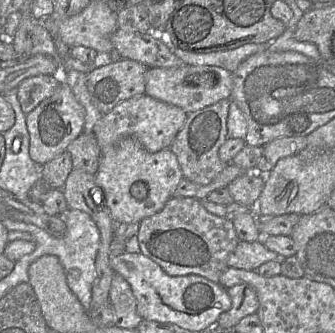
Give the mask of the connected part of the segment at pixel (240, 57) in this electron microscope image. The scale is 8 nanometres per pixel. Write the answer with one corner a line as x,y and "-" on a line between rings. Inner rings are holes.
250,43
232,50
210,53
192,53
177,47
173,47
171,51
188,65
217,66
234,72
245,59
267,46
268,44

